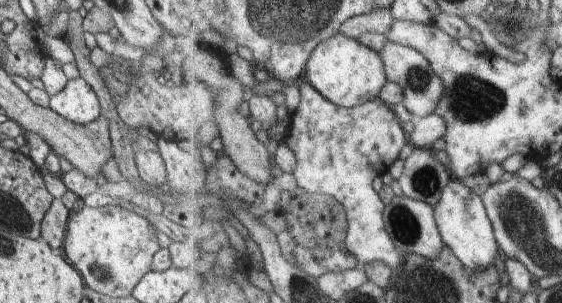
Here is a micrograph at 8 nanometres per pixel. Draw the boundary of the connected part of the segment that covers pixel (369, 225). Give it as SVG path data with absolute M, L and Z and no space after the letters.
M304 79L299 82L302 100L297 111L291 118L289 132L285 142L297 152L299 164L295 172L299 185L308 194L325 193L337 197L347 207L350 218L349 236L346 248L358 256L363 264L371 262L387 262L393 268L405 264L406 252L402 251L389 232L386 218L387 206L383 196L379 194L376 182L386 171L393 168L393 164L402 158L404 148L411 141L411 136L403 128L401 118L397 116L395 108L382 96L363 104L363 106L344 107L318 90L313 82Z

